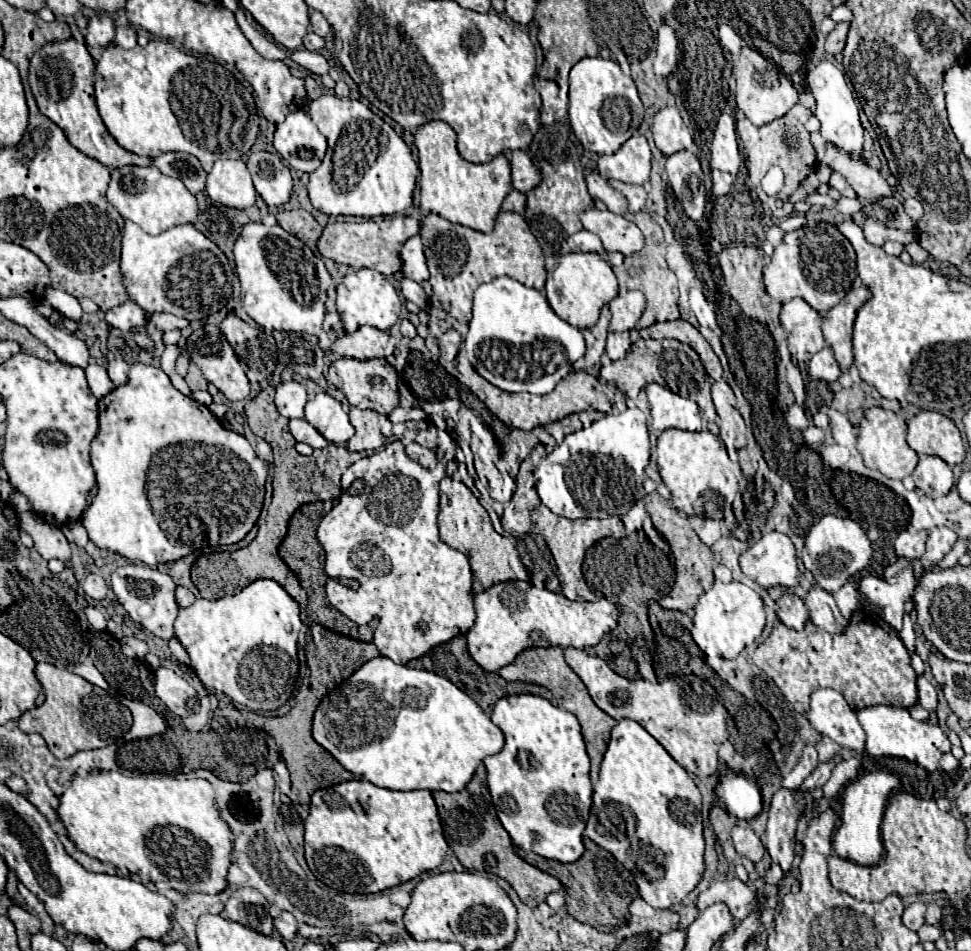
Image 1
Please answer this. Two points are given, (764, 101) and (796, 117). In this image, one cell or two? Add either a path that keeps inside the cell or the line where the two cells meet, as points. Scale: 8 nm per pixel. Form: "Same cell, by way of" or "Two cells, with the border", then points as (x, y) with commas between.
Two cells, with the border (765, 124), (785, 116), (798, 103)

